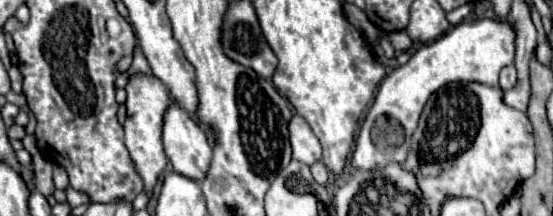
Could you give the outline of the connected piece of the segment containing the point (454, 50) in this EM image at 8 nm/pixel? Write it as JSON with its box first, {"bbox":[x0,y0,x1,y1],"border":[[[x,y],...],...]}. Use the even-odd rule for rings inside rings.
{"bbox":[352,19,516,169],"border":[[[480,19],[474,23],[460,23],[460,25],[452,27],[452,31],[444,33],[440,39],[432,41],[430,45],[420,47],[406,65],[396,67],[382,81],[378,95],[374,99],[374,105],[370,107],[370,111],[360,127],[360,133],[356,137],[352,165],[356,169],[374,169],[376,165],[386,165],[392,161],[404,163],[404,159],[408,155],[410,137],[418,125],[422,107],[428,101],[428,97],[436,89],[440,89],[442,85],[446,85],[450,81],[478,81],[478,83],[486,83],[486,85],[498,85],[498,73],[502,67],[514,63],[514,51],[516,51],[516,29],[508,19],[506,21]],[[384,113],[398,119],[404,129],[404,143],[398,147],[378,149],[370,139],[374,121]]]}

